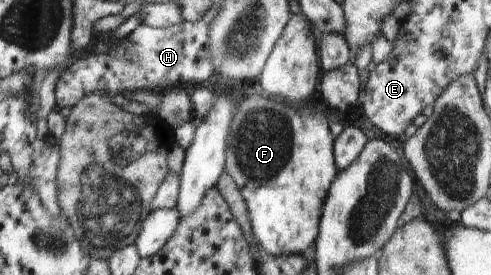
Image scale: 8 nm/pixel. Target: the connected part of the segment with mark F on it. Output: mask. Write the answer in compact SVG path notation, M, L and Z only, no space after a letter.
M263 92L246 96L234 112L228 150L226 150L225 172L232 177L242 193L248 207L248 215L254 239L270 256L304 255L315 244L320 218L332 182L339 171L333 156L330 123L320 112L292 108L288 103L270 100Z

